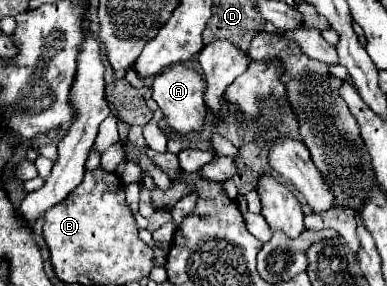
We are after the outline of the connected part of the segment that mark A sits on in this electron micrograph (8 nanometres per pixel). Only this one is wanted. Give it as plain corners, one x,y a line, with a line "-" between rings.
173,64
173,66
165,68
161,74
155,76
151,88
153,88
153,100
163,110
165,122
173,132
179,132
179,134
185,136
189,132
199,132
203,128
207,108
205,108
205,102
203,102
205,84
203,84
201,74
197,74
193,68
189,68
185,64

